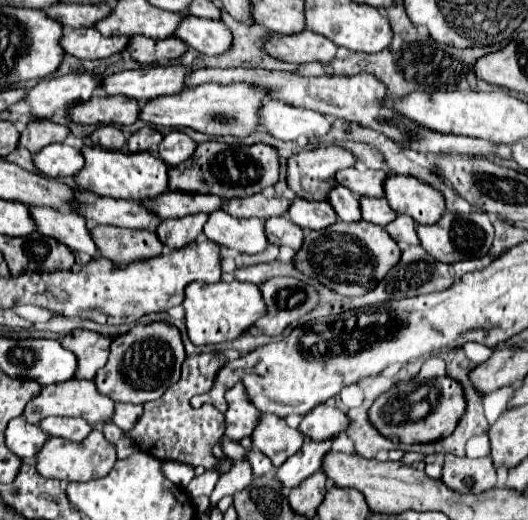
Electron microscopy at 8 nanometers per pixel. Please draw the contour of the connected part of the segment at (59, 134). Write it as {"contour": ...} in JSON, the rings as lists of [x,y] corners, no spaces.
{"contour":[[[39,119],[39,121],[29,121],[27,129],[21,133],[19,145],[29,149],[31,153],[37,153],[45,145],[51,143],[63,143],[65,137],[69,135],[69,129],[65,125],[53,123],[49,119]]]}

